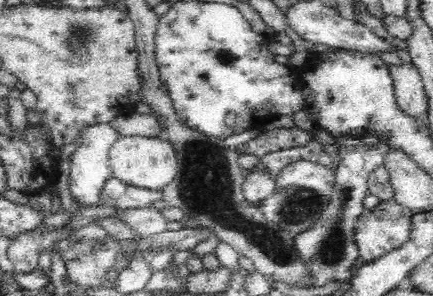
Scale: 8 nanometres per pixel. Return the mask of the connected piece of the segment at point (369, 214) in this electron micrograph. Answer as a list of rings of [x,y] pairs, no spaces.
[[[393,199],[366,208],[356,224],[356,241],[362,264],[400,249],[410,239],[413,213]]]

